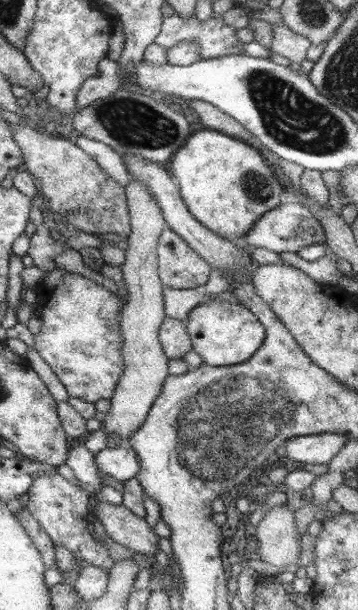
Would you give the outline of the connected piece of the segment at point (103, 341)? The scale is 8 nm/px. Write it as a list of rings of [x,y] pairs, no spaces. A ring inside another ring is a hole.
[[[43,223],[33,228],[30,238],[31,247],[26,255],[45,272],[42,282],[35,288],[38,296],[36,316],[41,318],[42,326],[34,336],[34,349],[65,385],[69,397],[92,403],[101,398],[109,400],[114,396],[126,365],[122,355],[122,328],[119,328],[121,300],[95,281],[58,265],[53,268],[53,274],[50,273],[49,252],[55,248],[60,255],[67,248],[51,240],[49,225]]]

